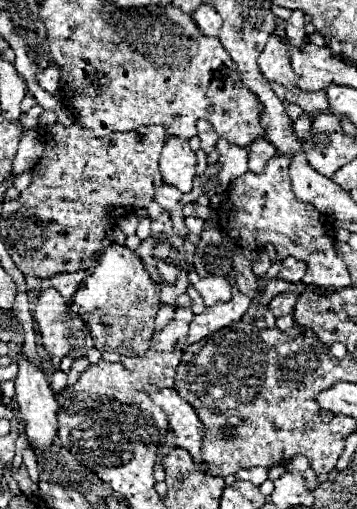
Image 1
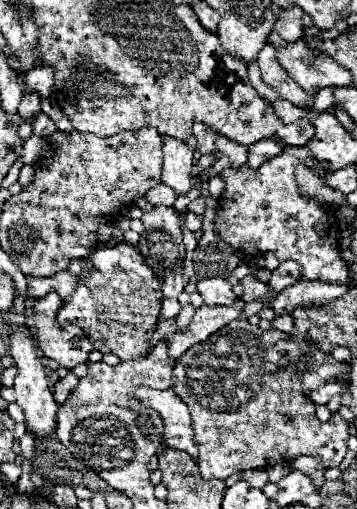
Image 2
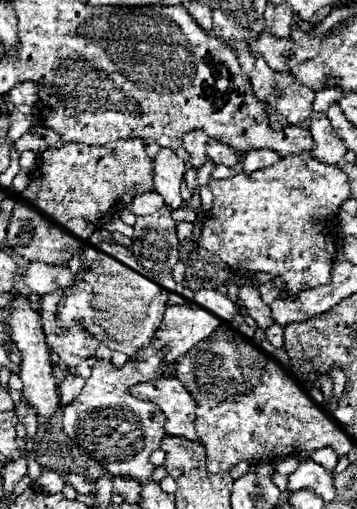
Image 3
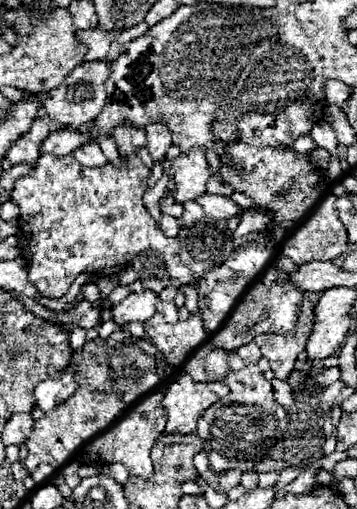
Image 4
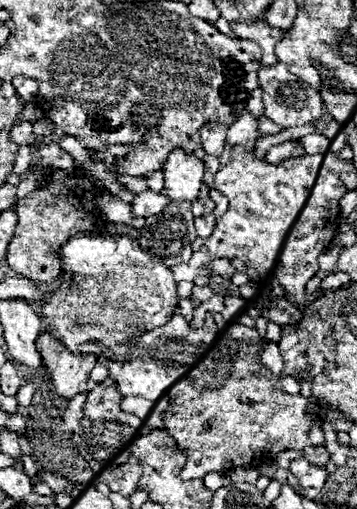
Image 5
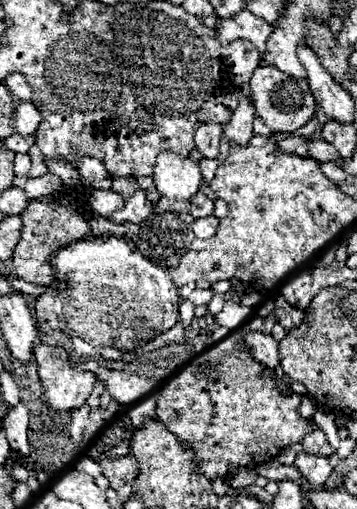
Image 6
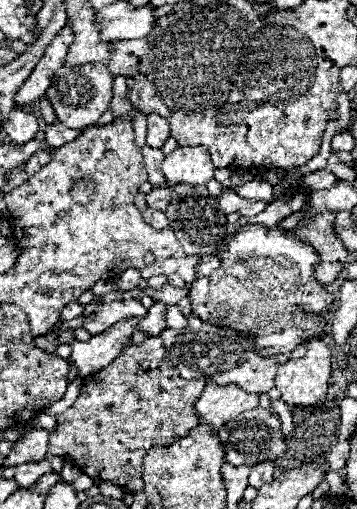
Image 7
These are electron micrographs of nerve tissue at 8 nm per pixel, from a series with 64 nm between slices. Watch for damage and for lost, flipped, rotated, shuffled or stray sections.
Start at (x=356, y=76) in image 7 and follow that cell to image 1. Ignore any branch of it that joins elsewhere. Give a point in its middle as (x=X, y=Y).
(x=50, y=80)

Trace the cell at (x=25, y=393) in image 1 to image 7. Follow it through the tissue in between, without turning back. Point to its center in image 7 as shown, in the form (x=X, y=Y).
(x=352, y=295)

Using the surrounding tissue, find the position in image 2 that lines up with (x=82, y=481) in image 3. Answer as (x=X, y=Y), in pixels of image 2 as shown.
(x=77, y=487)

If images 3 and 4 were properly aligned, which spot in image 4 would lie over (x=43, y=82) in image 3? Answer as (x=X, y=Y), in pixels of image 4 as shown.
(x=312, y=78)

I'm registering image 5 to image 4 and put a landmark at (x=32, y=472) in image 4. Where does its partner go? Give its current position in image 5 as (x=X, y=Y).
(x=324, y=456)

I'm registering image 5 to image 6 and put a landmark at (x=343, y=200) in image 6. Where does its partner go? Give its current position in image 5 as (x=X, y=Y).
(x=329, y=187)

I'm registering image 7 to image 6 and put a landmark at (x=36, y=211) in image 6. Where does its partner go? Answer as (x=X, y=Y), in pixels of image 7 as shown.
(x=326, y=204)

